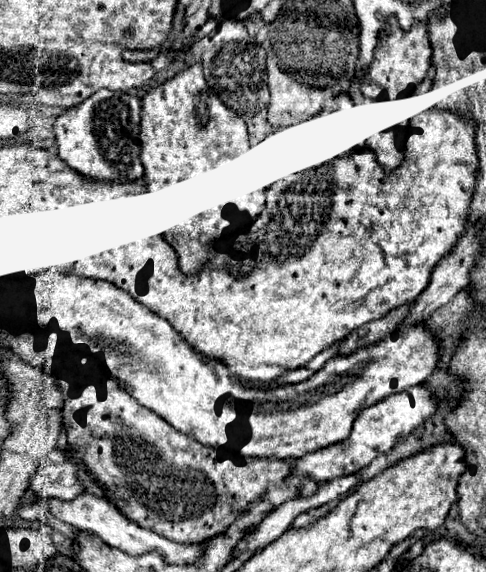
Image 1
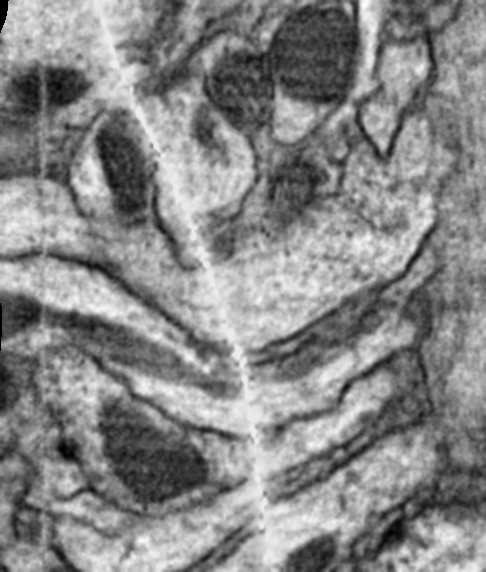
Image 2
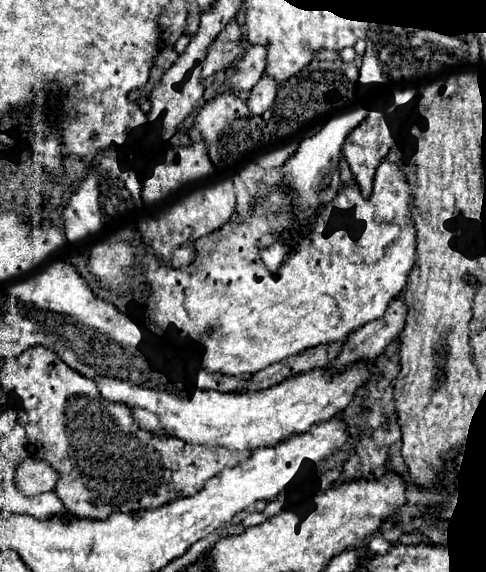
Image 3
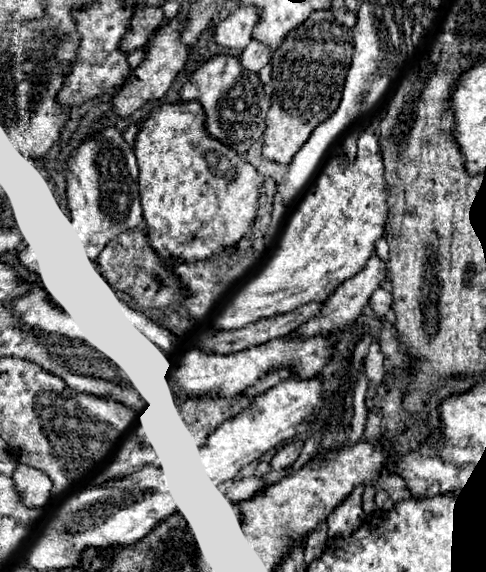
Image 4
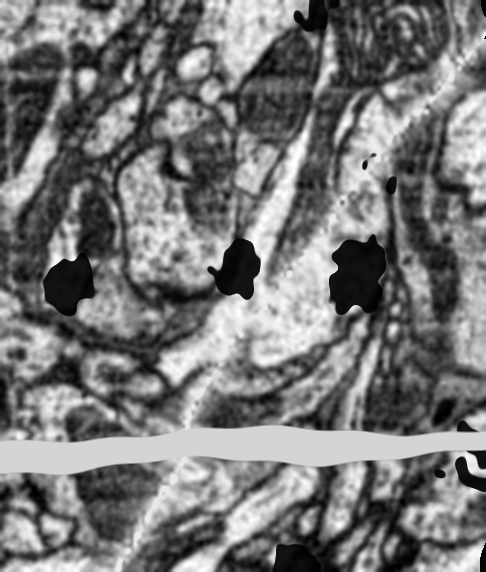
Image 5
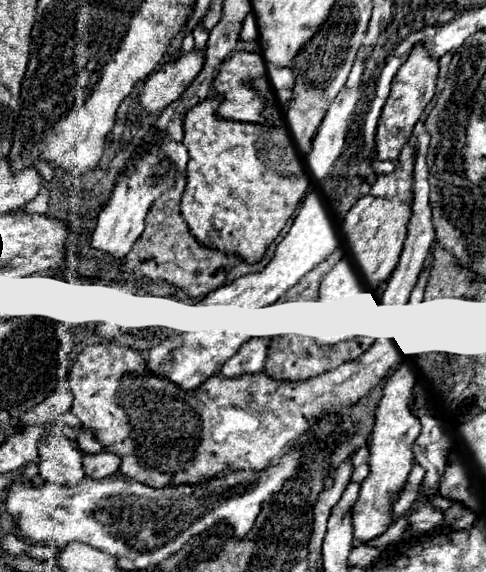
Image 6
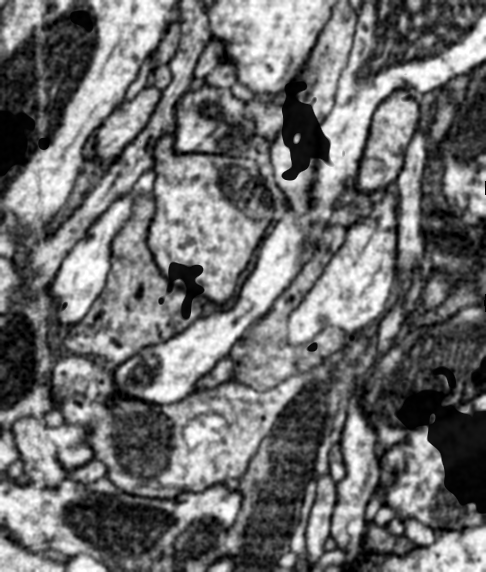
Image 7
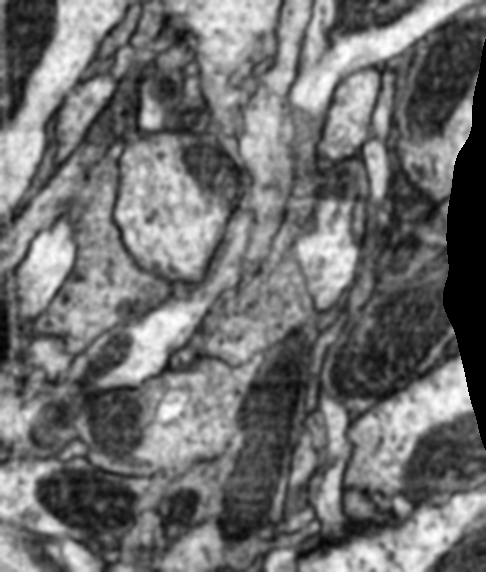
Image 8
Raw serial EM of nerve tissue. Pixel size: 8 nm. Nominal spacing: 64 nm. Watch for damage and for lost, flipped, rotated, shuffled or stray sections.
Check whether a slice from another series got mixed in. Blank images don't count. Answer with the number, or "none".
none

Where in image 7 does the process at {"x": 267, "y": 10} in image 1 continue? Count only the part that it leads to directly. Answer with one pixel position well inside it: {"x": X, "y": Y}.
{"x": 225, "y": 76}

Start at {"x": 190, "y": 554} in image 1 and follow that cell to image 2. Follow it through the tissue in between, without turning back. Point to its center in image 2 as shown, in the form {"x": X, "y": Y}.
{"x": 88, "y": 507}

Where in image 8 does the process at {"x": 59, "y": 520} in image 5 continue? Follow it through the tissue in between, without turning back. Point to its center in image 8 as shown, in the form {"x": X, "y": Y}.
{"x": 78, "y": 448}

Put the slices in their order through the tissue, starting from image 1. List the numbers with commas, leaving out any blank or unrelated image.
1, 2, 3, 4, 5, 6, 7, 8

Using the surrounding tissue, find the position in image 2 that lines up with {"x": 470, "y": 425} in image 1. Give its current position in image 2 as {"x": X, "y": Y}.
{"x": 459, "y": 393}

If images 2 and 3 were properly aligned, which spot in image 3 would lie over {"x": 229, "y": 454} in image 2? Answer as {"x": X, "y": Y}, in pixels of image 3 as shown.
{"x": 191, "y": 463}

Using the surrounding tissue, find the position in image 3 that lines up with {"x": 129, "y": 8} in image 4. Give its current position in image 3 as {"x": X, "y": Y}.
{"x": 142, "y": 51}

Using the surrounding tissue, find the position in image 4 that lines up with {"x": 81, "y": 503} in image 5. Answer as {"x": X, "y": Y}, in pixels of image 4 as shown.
{"x": 57, "y": 462}

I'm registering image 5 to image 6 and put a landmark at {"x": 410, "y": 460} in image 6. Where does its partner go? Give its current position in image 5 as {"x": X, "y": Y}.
{"x": 357, "y": 508}

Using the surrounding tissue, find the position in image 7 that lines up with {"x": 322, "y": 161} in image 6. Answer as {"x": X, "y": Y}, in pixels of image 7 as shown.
{"x": 313, "y": 180}

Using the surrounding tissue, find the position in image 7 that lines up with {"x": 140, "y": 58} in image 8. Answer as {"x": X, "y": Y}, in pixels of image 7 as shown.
{"x": 178, "y": 82}

